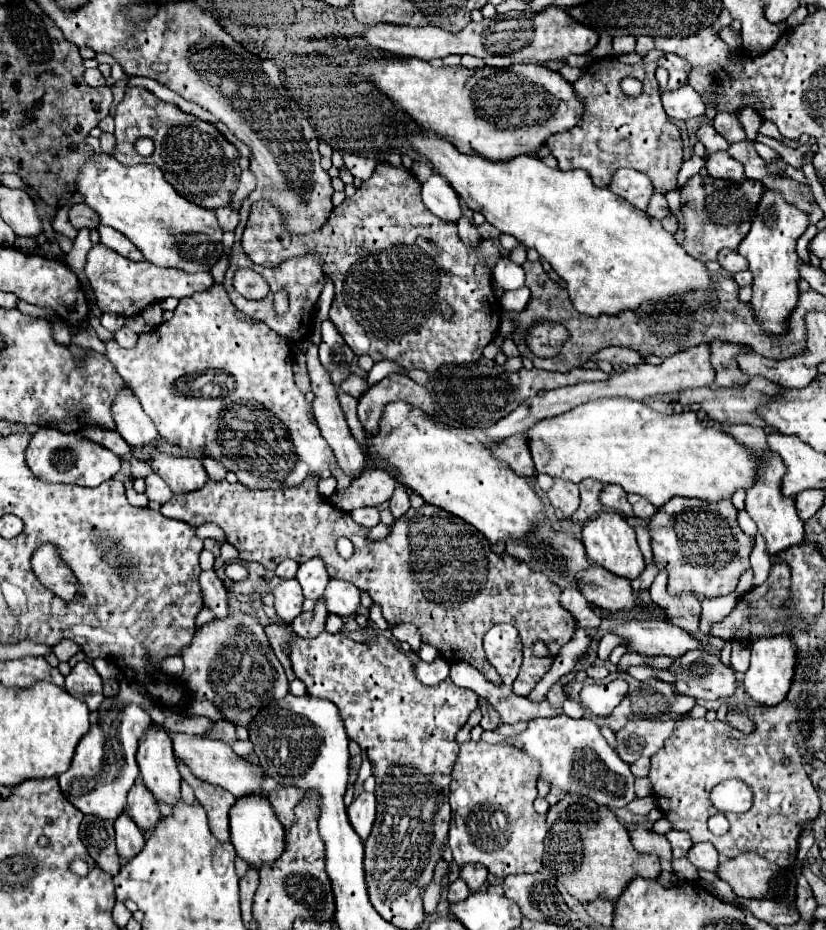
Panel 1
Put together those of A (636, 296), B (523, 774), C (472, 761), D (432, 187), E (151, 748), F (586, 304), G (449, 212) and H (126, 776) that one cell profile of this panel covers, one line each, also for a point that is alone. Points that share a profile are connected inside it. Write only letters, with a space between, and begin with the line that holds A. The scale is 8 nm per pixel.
A F
B C
D G
E
H

